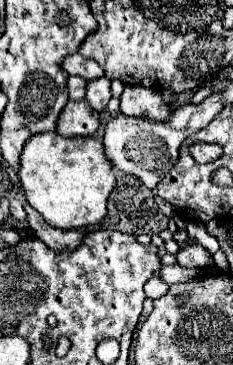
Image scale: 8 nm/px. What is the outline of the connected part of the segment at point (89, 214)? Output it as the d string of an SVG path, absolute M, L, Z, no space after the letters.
M58 132L34 134L24 144L18 176L32 208L40 212L50 226L62 230L98 224L106 216L106 202L114 190L114 172L102 142L82 136L64 138Z

